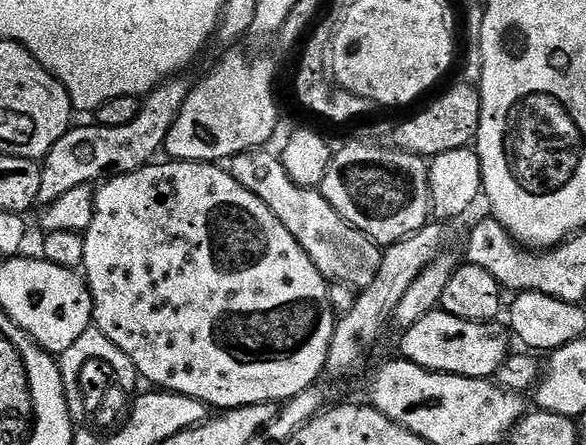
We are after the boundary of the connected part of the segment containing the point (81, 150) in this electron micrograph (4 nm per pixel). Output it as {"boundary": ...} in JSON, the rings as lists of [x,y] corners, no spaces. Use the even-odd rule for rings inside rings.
{"boundary":[[[171,78],[158,85],[141,101],[138,117],[124,126],[105,128],[96,122],[90,122],[83,128],[71,127],[41,161],[38,204],[45,206],[56,202],[56,198],[64,198],[64,194],[76,190],[76,186],[93,185],[94,180],[102,182],[112,176],[126,176],[145,168],[157,157],[154,156],[157,152],[159,154],[163,151],[165,139],[168,138],[190,90],[191,85],[185,84],[182,78]]]}

